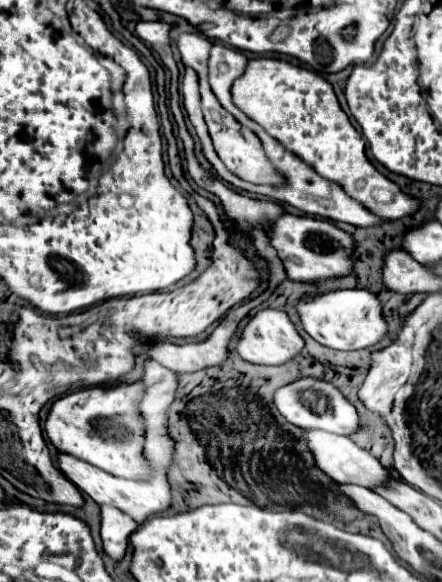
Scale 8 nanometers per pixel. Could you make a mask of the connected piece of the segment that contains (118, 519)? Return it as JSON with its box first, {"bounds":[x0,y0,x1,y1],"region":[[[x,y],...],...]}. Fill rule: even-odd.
{"bounds":[101,506,137,562],"region":[[[101,506],[101,538],[103,552],[113,560],[121,562],[131,534],[137,530],[137,522],[113,506]]]}

